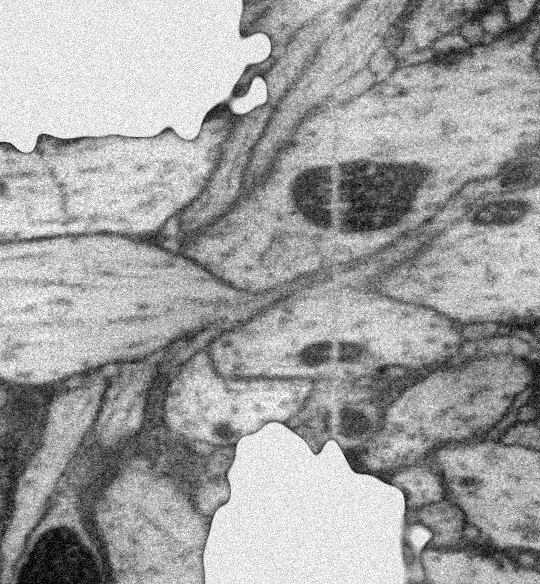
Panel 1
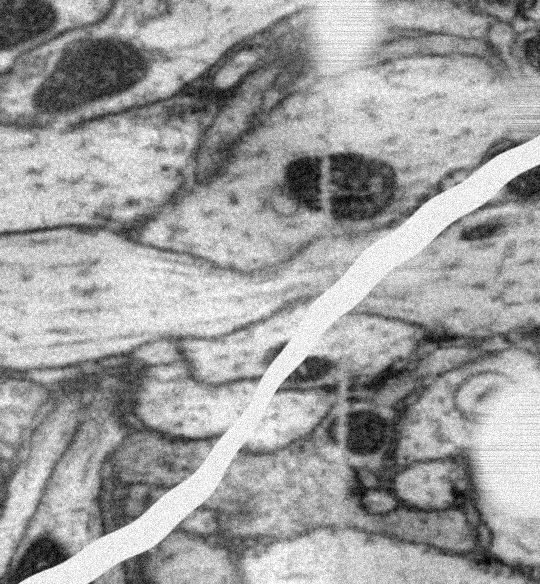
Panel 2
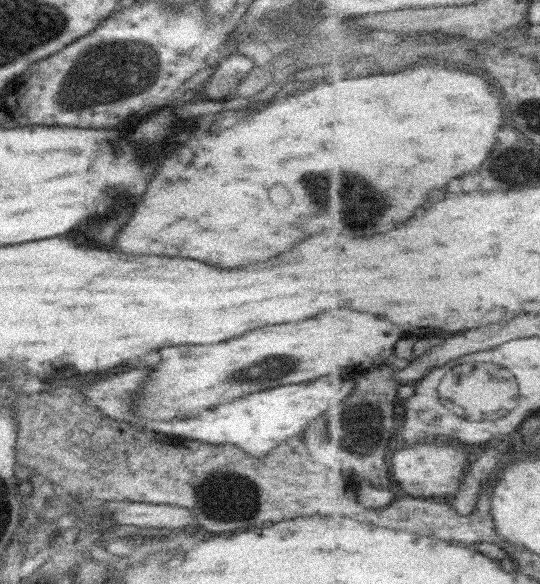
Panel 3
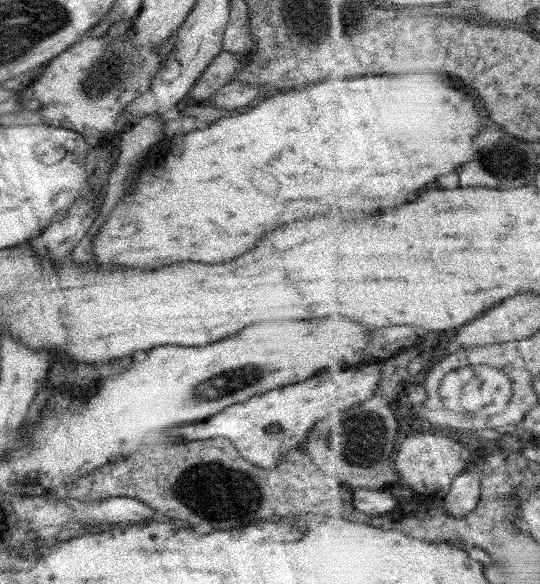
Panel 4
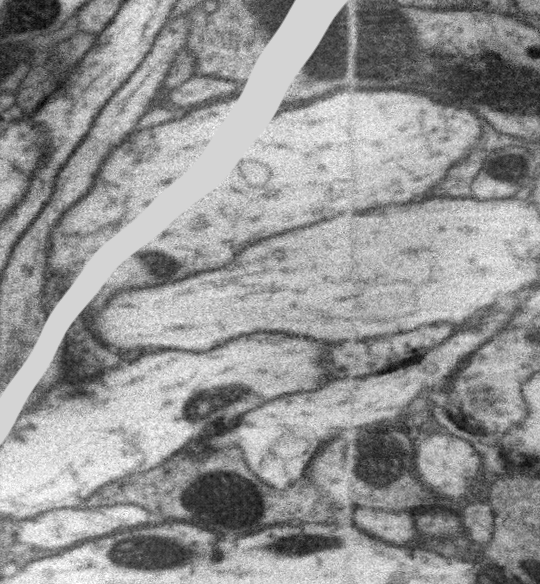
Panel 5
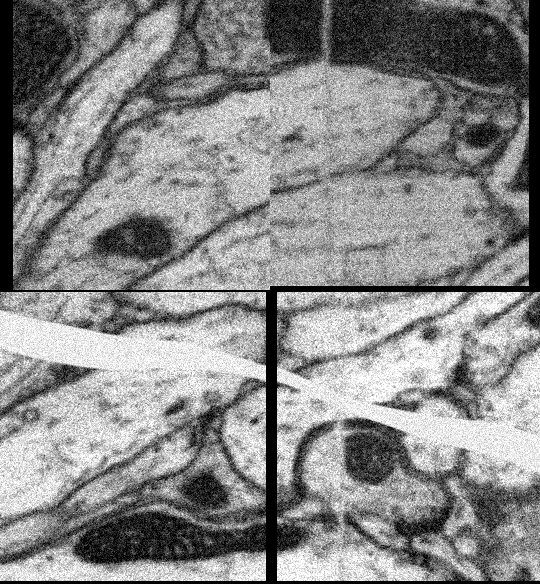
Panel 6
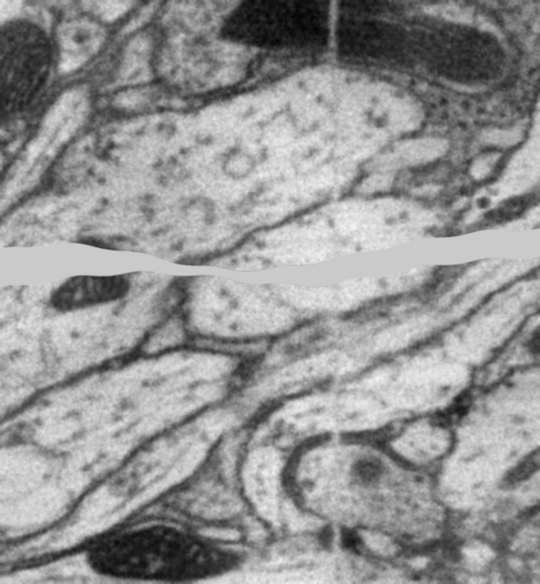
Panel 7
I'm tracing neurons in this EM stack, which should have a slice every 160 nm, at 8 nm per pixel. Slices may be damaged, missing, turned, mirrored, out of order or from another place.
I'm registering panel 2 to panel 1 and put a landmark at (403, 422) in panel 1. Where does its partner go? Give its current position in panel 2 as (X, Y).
(410, 430)

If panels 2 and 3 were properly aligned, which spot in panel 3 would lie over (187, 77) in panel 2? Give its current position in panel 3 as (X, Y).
(191, 82)

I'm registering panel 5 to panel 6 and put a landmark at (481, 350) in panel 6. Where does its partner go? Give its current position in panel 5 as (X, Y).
(482, 372)

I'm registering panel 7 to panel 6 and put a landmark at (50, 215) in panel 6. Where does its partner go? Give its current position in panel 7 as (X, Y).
(36, 210)

